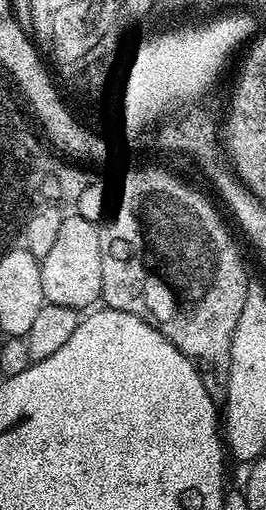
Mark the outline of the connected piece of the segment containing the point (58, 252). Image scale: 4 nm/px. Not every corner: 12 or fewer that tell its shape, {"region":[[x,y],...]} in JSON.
{"region":[[68,214],[39,264],[46,302],[101,299],[99,227]]}

